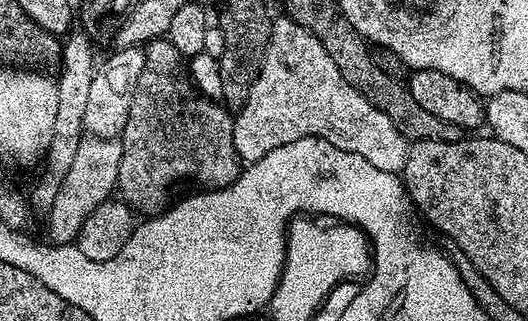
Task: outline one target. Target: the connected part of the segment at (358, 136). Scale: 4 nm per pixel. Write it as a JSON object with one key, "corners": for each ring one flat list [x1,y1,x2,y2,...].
{"corners":[[280,16,271,24,271,35,258,78,249,89,248,98,234,115,233,148,237,148,240,163,250,164,261,160,261,156,269,156,273,148,281,148,281,144,293,144,293,140,302,138,320,138,329,140,337,148,345,148,345,152,353,152,361,156,361,160,369,160,373,168,381,168,381,172,399,174,405,168,409,140,397,132,393,120,381,112,345,76,341,76,341,68,333,64,333,56,325,52,325,44,309,32,309,28,301,28,293,19]]}

